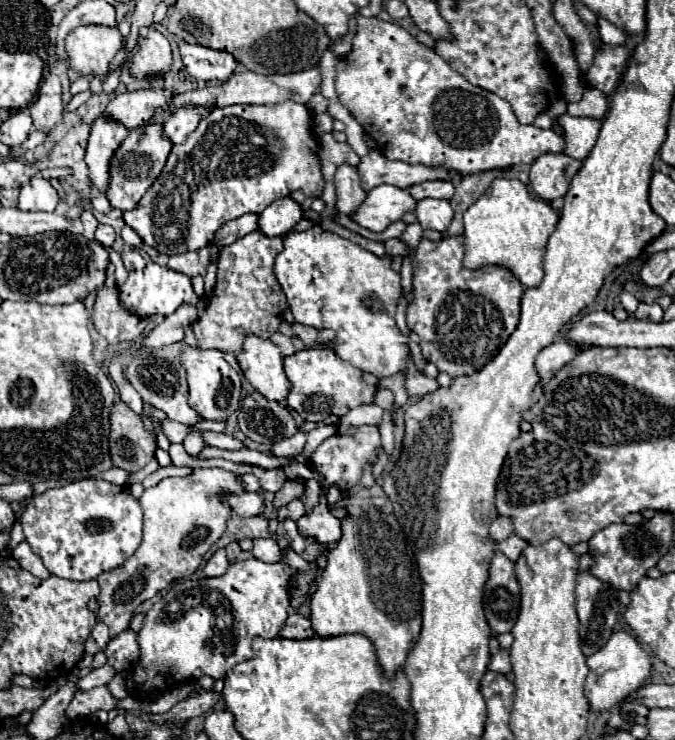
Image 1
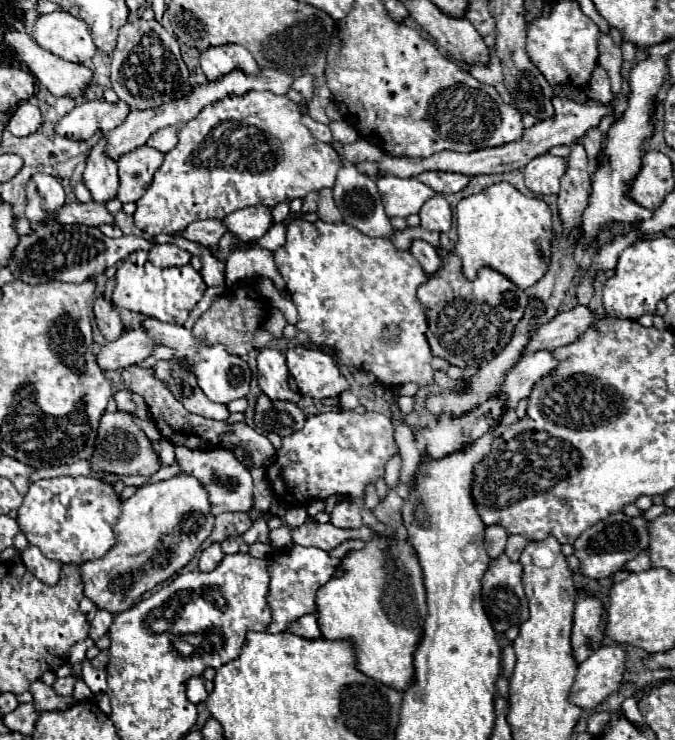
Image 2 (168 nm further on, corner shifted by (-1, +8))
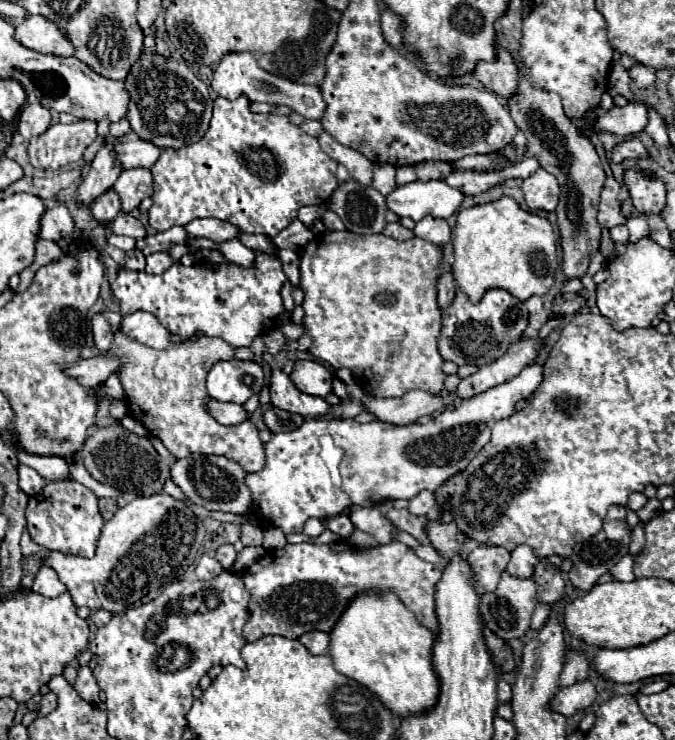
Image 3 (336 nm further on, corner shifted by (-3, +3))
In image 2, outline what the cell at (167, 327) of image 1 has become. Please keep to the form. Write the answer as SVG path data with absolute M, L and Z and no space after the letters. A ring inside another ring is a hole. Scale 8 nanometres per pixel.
M136 328L136 330L126 330L118 340L108 342L100 354L96 356L98 364L104 370L116 370L116 368L128 368L132 364L142 362L148 358L158 344L146 330Z

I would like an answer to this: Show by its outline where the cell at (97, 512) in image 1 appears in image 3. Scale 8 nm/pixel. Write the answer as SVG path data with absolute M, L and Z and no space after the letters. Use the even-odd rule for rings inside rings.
M48 481L40 495L30 497L26 507L28 531L32 539L50 551L92 557L104 519L98 511L98 497L78 481Z

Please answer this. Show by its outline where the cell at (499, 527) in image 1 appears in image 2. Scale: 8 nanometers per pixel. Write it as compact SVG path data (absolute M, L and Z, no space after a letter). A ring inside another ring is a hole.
M498 524L494 526L488 526L486 528L486 536L484 536L484 546L488 550L488 556L490 558L498 558L502 552L504 552L504 546L506 546L506 530Z

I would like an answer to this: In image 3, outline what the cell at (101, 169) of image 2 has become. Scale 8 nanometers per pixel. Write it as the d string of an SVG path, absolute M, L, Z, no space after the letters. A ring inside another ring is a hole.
M110 189L106 191L102 197L98 197L94 203L92 203L92 215L94 219L100 223L100 225L106 225L110 223L112 219L116 219L116 215L120 213L120 199L118 195Z

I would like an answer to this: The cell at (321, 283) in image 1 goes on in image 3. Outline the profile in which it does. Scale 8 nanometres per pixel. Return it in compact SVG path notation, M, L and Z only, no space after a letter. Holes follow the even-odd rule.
M330 231L330 233L324 233L324 235L316 235L314 241L310 241L302 253L302 263L300 263L300 287L304 289L304 325L306 325L306 333L314 339L312 341L312 347L308 349L316 359L322 359L326 361L328 365L332 365L334 369L340 369L340 367L348 367L356 373L358 377L358 385L372 397L378 397L378 399L384 399L384 397L400 397L412 389L420 389L420 391L426 391L426 393L440 393L444 389L444 379L446 379L446 373L442 371L442 363L444 359L440 357L438 353L438 335L440 335L440 307L438 307L438 301L436 301L436 279L440 279L440 271L450 271L450 265L444 261L444 253L442 253L442 247L438 245L432 245L424 239L418 239L418 237L412 237L412 239L406 239L406 241L396 241L396 239L390 239L386 235L356 235L352 231Z

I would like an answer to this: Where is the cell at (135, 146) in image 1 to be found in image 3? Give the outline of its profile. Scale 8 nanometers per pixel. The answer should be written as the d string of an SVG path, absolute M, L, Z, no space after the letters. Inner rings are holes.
M126 169L120 173L112 189L120 195L122 211L130 213L142 199L152 195L152 173L150 169Z

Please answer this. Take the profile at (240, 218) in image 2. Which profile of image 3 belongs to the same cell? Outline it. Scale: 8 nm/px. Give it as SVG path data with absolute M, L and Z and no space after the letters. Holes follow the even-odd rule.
M194 219L192 223L186 223L184 229L192 237L206 237L212 239L214 243L230 241L240 235L240 229L232 223L224 223L220 219Z

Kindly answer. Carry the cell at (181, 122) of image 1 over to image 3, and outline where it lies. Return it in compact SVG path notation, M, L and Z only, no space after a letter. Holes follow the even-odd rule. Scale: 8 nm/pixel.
M132 135L132 139L128 139L128 143L116 143L116 161L120 163L120 167L128 169L128 167L152 167L158 157L160 157L162 149L138 139L136 135Z

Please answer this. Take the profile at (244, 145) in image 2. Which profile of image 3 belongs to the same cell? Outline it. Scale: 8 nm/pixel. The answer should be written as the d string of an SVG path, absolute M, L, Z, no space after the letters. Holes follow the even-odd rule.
M242 95L240 99L236 101L228 101L224 97L218 97L214 101L214 115L212 115L212 123L210 123L210 129L206 131L204 139L200 139L198 143L194 145L188 145L188 147L182 147L178 151L174 149L164 149L160 159L150 167L152 171L152 177L154 177L154 203L150 207L150 225L156 229L156 231L166 231L168 227L172 225L186 225L190 223L192 219L200 219L200 217L214 217L214 219L222 219L222 221L228 221L232 225L236 225L240 231L244 233L260 233L260 235L276 235L280 233L282 229L286 229L298 215L298 209L304 207L304 205L322 205L330 199L330 195L334 193L334 189L338 187L338 181L336 181L336 167L338 163L334 159L330 159L322 149L320 149L320 143L316 137L310 137L306 135L298 125L292 125L288 121L288 117L284 115L256 115L250 111L250 101Z

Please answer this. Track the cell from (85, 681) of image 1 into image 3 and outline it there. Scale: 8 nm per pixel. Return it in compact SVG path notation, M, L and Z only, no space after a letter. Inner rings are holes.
M48 693L48 695L44 695L42 701L40 701L38 717L44 717L44 715L48 715L48 713L54 711L54 709L56 709L56 695L54 695L54 693Z

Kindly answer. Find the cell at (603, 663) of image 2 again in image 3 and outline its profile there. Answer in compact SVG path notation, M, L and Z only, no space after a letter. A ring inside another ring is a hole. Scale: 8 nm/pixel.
M586 679L586 681L574 683L574 685L570 685L570 687L558 689L548 707L550 707L552 711L564 715L564 717L572 717L574 713L590 707L594 699L596 699L596 689L594 689L594 685Z

